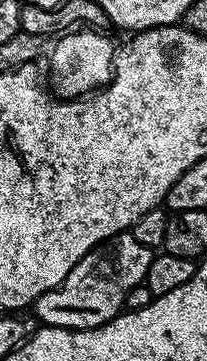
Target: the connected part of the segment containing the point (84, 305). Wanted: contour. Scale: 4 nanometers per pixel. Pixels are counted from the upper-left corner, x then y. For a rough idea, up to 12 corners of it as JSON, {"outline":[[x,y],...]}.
{"outline":[[129,231],[82,256],[32,312],[100,327],[123,312],[154,256]]}

